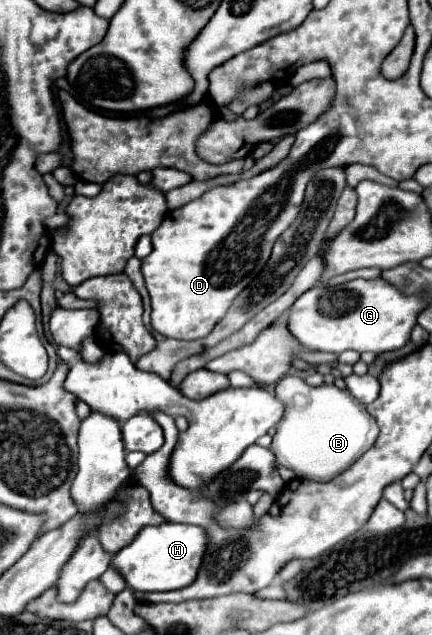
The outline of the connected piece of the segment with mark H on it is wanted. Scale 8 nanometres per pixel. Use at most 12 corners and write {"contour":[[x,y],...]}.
{"contour":[[143,527],[111,565],[133,591],[195,581],[201,527]]}

